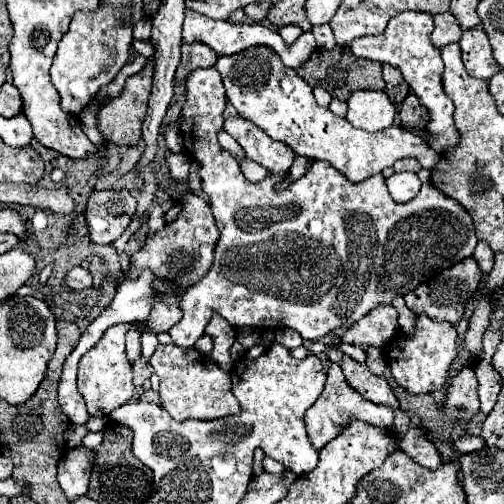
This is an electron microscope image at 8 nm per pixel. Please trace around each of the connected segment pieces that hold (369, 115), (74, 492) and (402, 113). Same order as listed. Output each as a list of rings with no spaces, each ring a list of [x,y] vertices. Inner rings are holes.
[[[356,90],[348,100],[346,120],[366,132],[376,132],[392,126],[396,106],[384,92]]]
[[[78,446],[78,448],[70,450],[58,464],[58,482],[70,502],[78,500],[80,496],[84,496],[88,492],[92,460],[94,460],[92,450]]]
[[[412,92],[402,102],[398,116],[400,116],[400,124],[404,128],[424,128],[428,124],[428,112]]]

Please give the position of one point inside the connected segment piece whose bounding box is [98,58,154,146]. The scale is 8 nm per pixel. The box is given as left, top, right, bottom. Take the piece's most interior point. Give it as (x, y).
(119, 121)

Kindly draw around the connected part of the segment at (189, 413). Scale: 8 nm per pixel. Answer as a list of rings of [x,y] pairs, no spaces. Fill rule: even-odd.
[[[158,346],[152,356],[152,366],[160,378],[160,406],[176,420],[216,420],[238,414],[240,406],[231,390],[231,376],[218,368],[218,364],[194,348]]]

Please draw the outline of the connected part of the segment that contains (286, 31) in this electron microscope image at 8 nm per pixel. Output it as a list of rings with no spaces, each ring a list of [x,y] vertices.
[[[292,24],[292,26],[284,26],[284,28],[278,30],[278,34],[282,36],[282,40],[284,40],[286,44],[294,44],[302,32],[304,32],[304,30],[300,30],[300,28],[294,26],[294,24]]]

